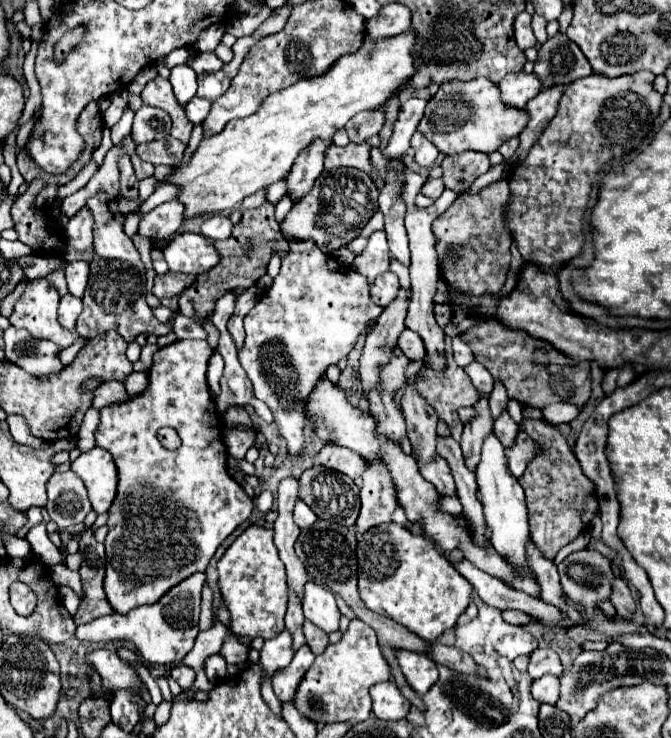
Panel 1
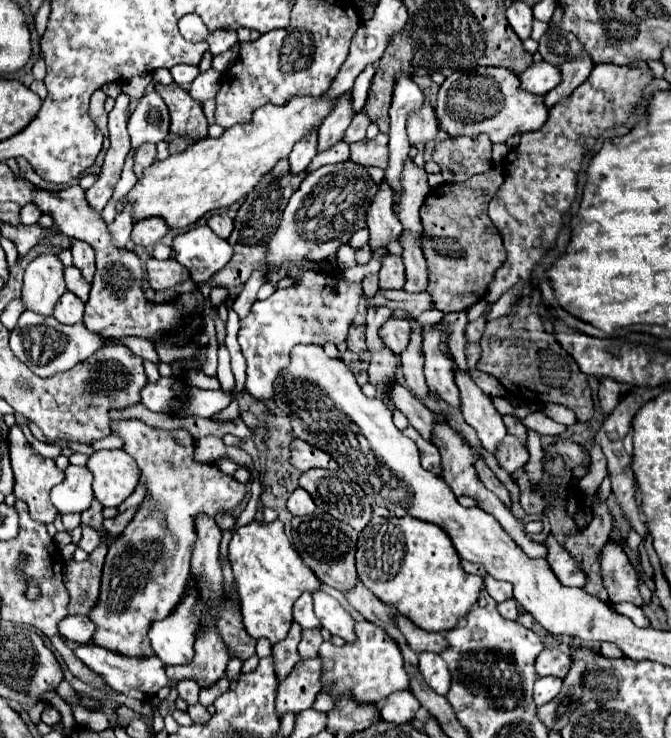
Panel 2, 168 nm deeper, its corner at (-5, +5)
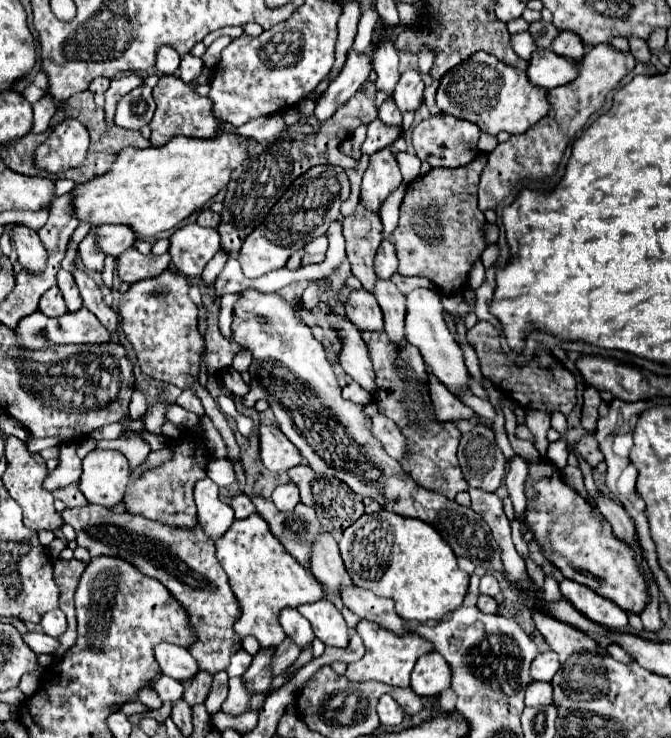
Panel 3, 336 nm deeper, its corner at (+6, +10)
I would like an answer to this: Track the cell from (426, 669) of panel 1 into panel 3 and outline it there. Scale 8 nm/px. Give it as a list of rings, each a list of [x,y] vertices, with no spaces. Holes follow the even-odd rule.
[[[435,651],[417,659],[411,687],[419,697],[435,697],[447,687],[451,687],[451,669],[449,663]]]

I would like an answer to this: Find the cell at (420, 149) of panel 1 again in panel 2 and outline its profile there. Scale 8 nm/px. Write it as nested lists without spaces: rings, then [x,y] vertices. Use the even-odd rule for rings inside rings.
[[[426,98],[424,108],[414,112],[408,118],[408,136],[414,146],[416,144],[430,144],[436,140],[438,124],[436,124],[436,116],[434,116],[434,110],[432,110],[428,98]]]

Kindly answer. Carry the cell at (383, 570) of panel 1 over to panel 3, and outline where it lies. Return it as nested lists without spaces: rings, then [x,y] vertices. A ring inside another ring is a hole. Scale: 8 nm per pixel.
[[[381,509],[363,515],[345,529],[339,547],[351,581],[357,587],[373,591],[377,597],[393,599],[397,615],[405,621],[441,621],[463,603],[469,575],[457,567],[455,553],[425,521]]]

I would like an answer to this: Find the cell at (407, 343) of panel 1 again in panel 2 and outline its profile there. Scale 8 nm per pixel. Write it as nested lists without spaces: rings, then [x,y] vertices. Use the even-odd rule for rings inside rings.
[[[388,320],[380,328],[380,338],[384,340],[386,346],[390,346],[392,352],[400,354],[404,352],[404,346],[408,346],[408,322],[406,320]]]

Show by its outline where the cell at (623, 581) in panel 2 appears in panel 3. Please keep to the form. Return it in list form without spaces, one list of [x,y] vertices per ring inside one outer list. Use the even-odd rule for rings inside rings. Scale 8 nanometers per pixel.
[[[537,461],[537,463],[527,463],[529,465],[529,481],[525,483],[525,493],[527,493],[527,529],[533,533],[533,539],[541,545],[545,551],[545,557],[571,581],[577,581],[581,585],[587,585],[593,589],[597,595],[611,599],[617,603],[623,611],[633,611],[633,613],[643,613],[645,605],[649,603],[649,585],[645,581],[643,567],[635,559],[633,547],[627,543],[619,541],[613,535],[611,525],[607,519],[589,505],[577,491],[573,491],[565,481],[559,469],[551,461]],[[545,479],[545,481],[543,481]],[[575,567],[581,567],[585,573],[577,573]]]

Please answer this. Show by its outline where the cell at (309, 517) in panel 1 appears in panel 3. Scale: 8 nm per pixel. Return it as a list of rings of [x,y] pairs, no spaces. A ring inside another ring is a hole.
[[[285,483],[281,487],[277,487],[271,495],[271,501],[275,503],[275,507],[279,511],[291,511],[295,509],[295,505],[299,503],[299,493],[297,493],[297,487],[293,483]]]

